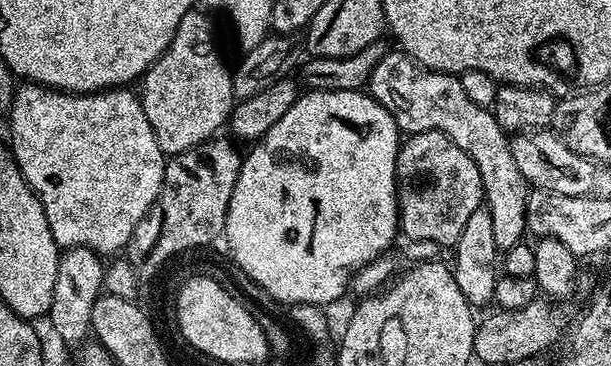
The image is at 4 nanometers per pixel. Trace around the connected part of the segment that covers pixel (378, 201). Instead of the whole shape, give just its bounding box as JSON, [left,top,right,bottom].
[225,90,401,308]

